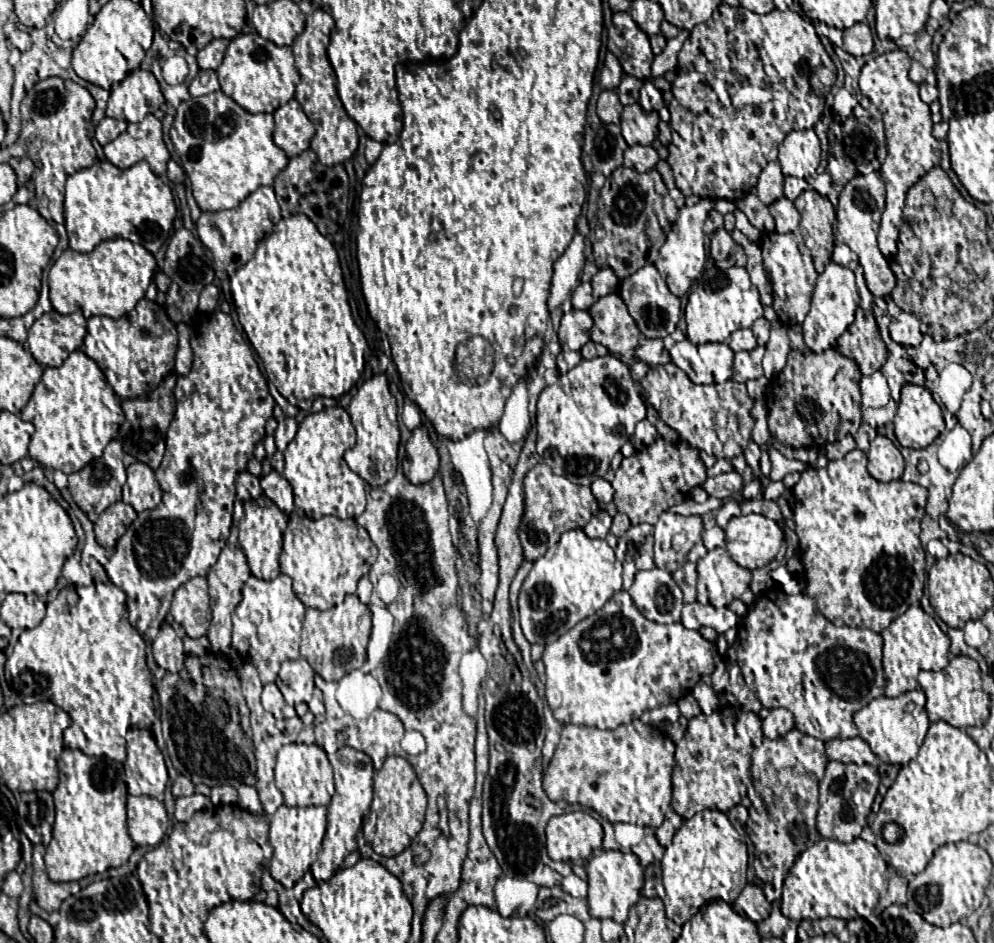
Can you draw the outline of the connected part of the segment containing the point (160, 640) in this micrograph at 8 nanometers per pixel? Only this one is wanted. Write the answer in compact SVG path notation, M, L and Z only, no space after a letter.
M162 625L154 643L152 643L152 655L156 663L170 671L176 673L180 667L184 667L184 649L182 649L182 639L176 635L176 631L170 625Z

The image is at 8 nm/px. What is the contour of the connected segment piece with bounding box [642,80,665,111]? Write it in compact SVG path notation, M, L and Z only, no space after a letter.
M644 80L642 88L646 90L650 98L653 108L652 111L659 111L662 107L665 106L662 92L658 90L650 80Z

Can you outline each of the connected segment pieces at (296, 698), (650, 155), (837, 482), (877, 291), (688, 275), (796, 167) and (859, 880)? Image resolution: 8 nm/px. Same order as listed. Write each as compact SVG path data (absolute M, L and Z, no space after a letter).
M306 659L284 661L280 667L276 685L282 691L286 703L290 705L308 703L314 691L314 671Z
M634 145L634 147L628 147L624 151L624 167L630 167L638 173L644 173L644 171L650 171L656 167L658 163L658 153L650 147L650 145Z
M858 449L850 451L844 459L838 461L830 461L824 469L808 469L800 475L800 481L792 487L794 493L794 531L800 539L800 561L804 565L806 571L806 593L816 601L816 607L820 609L820 613L832 621L834 625L850 625L850 627L868 627L876 633L880 633L882 629L886 629L896 617L900 617L910 605L918 603L924 591L924 581L926 581L926 563L924 563L924 549L920 545L920 521L924 517L924 507L926 507L926 497L928 491L916 483L906 483L902 479L898 481L888 481L888 483L880 483L876 479L872 479L872 475L866 471L866 455Z
M872 171L868 175L856 175L854 179L850 179L846 183L846 187L840 193L840 203L838 203L836 215L838 215L838 233L842 235L844 243L858 255L870 293L874 297L882 297L888 301L890 293L896 285L896 277L890 269L888 259L880 253L878 243L876 243L882 211L884 211L884 181L878 171Z
M700 199L696 205L692 207L682 207L678 213L678 219L674 221L664 247L660 249L660 257L656 259L656 269L660 271L660 275L664 277L668 289L676 295L676 297L684 297L692 285L692 281L696 281L702 271L704 271L704 263L706 263L706 251L704 251L704 231L702 225L710 213L710 209L714 207L712 199Z
M814 129L790 131L778 147L778 163L784 175L792 175L786 177L804 177L796 179L804 179L808 183L807 178L820 163L820 153L820 139Z
M860 837L850 843L820 839L806 849L796 859L792 871L788 871L783 884L781 911L798 922L824 917L840 917L846 921L856 917L868 918L888 887L886 869L888 865L878 849Z

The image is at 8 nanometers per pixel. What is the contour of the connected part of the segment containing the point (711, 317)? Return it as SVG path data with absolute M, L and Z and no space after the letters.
M710 267L704 271L704 275L696 281L694 289L690 291L686 309L686 337L694 343L710 343L710 341L726 341L732 335L732 323L740 329L752 327L752 323L762 317L762 303L758 289L750 283L750 277L744 267L730 267L726 271L720 271L716 267Z

